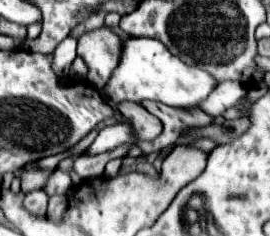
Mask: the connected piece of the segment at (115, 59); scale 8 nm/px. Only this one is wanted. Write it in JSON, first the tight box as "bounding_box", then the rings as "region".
{"bounding_box":[77,27,123,91],"region":[[[101,27],[79,37],[77,55],[83,57],[83,61],[89,67],[87,81],[99,91],[105,89],[113,69],[119,65],[121,51],[123,39],[109,27]]]}

